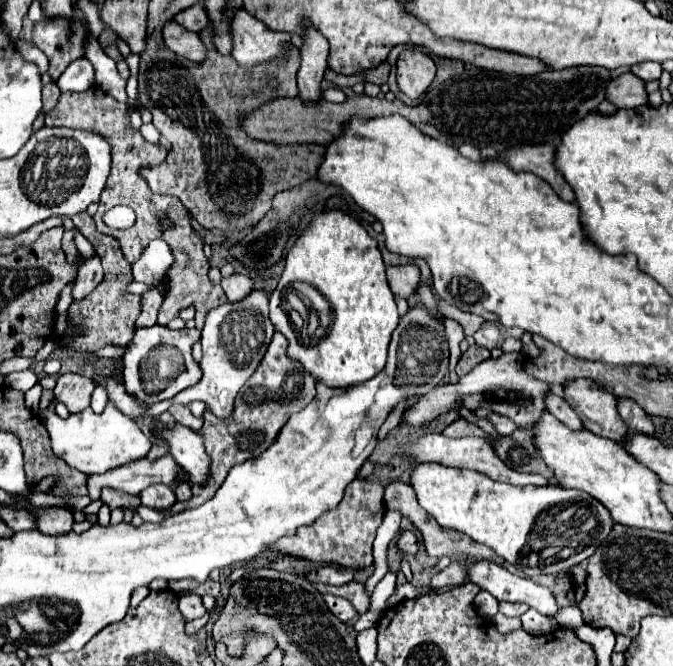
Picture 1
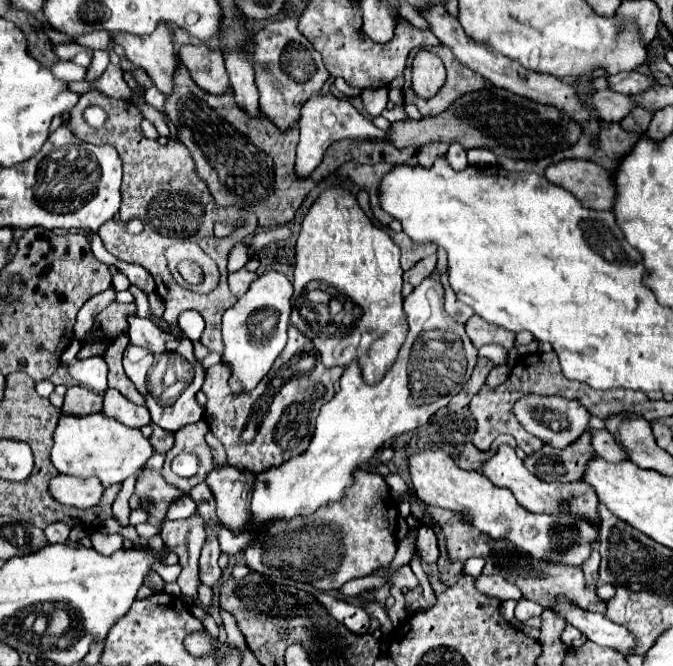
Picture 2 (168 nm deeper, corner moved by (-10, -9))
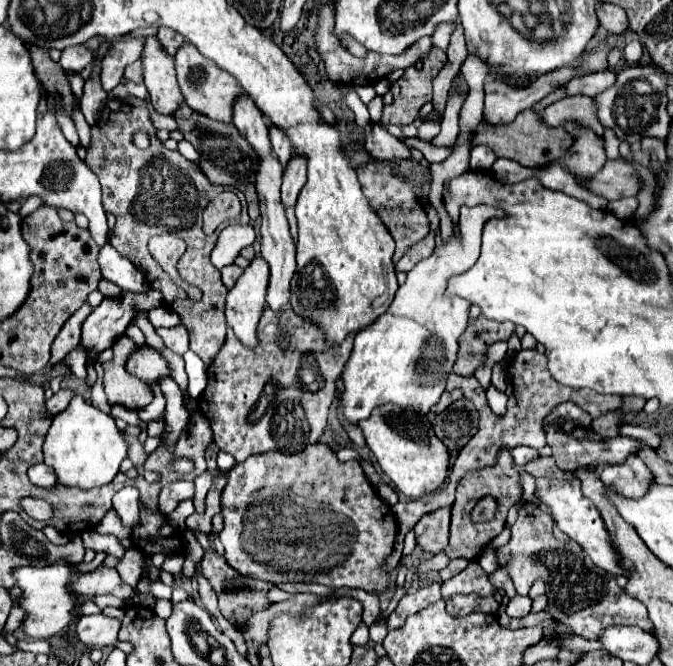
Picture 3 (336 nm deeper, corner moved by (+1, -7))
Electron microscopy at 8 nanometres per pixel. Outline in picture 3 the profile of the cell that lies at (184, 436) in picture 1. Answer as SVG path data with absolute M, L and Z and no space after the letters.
M315 443L309 445L305 451L295 453L295 455L283 455L283 453L261 453L261 455L251 455L247 457L243 463L237 463L229 475L227 475L227 487L223 489L221 495L221 505L223 505L223 515L225 515L225 527L219 533L219 539L223 541L225 547L225 561L241 575L245 577L253 577L253 579L265 579L271 583L285 583L285 581L301 581L301 583L321 583L321 585L329 585L329 587L359 587L363 591L369 593L381 593L389 589L389 573L383 571L385 559L389 557L389 551L393 551L395 545L395 535L397 535L397 519L391 511L389 505L383 503L383 499L375 493L373 485L367 481L361 465L357 459L341 463L335 459L335 453L329 445L323 443Z

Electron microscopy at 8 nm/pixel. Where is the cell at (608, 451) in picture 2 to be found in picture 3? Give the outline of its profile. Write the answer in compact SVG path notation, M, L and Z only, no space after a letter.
M629 457L623 465L603 465L601 479L629 499L645 497L649 485L655 483L653 473L639 457Z

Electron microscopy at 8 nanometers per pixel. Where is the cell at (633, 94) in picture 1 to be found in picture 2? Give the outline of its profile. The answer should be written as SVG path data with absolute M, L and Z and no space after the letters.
M612 89L596 91L596 95L590 99L590 103L594 105L598 117L604 121L622 121L636 105L632 97L620 95Z

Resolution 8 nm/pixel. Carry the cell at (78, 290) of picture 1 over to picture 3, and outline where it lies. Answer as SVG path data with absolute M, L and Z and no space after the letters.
M85 303L81 309L77 309L69 319L67 323L63 325L63 329L59 331L59 337L53 341L51 345L51 365L59 363L71 349L75 349L81 341L81 325L85 321L85 317L89 317L91 313L91 307Z

